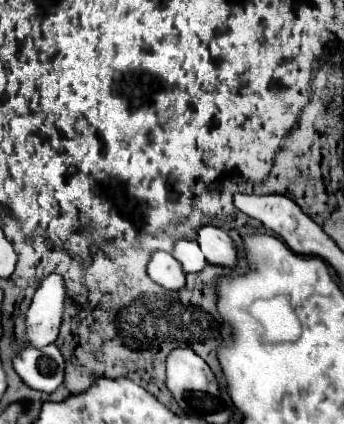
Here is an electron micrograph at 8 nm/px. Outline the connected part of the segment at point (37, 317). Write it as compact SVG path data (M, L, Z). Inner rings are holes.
M56 273L48 275L26 313L26 329L28 341L32 347L46 347L56 341L58 329L62 325L64 313L64 299L66 299L66 285L64 279Z

